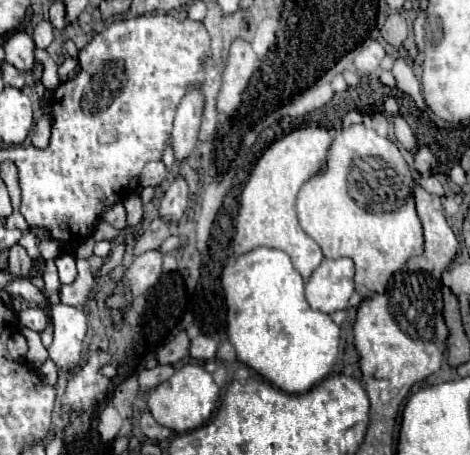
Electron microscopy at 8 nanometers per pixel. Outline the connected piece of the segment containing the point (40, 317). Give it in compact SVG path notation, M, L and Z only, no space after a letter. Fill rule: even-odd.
M40 308L22 310L22 312L18 314L18 320L20 320L22 326L26 326L26 328L38 332L38 334L42 334L42 332L48 328L48 320L46 320L46 316L44 316L44 312L42 312Z

